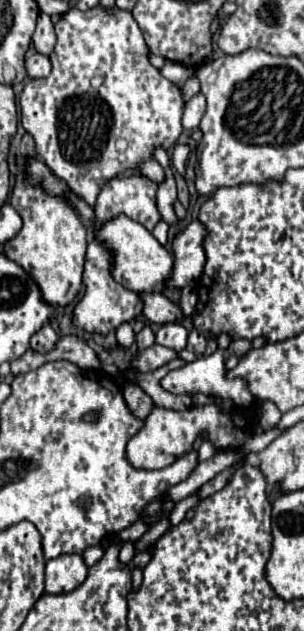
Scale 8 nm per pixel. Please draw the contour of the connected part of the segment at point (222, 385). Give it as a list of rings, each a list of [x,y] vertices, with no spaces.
[[[220,334],[216,340],[218,342],[218,350],[210,356],[200,356],[196,362],[190,362],[186,364],[184,368],[178,368],[178,370],[170,370],[162,380],[160,380],[160,386],[172,394],[210,394],[210,396],[220,396],[224,400],[232,400],[234,406],[252,406],[254,404],[254,396],[250,394],[248,390],[248,382],[244,380],[226,380],[226,366],[224,366],[224,348],[228,348],[230,344],[230,336],[228,334]]]

